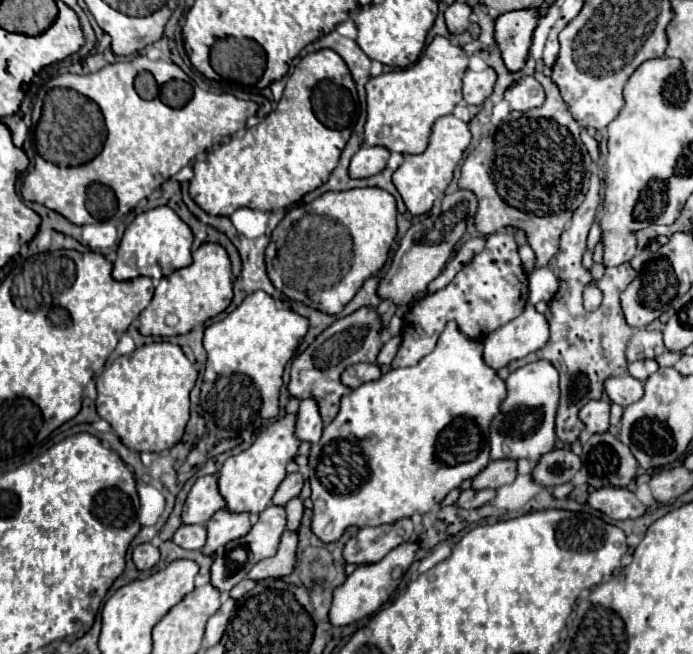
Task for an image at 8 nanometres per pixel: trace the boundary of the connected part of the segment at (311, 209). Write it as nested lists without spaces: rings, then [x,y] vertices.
[[[381,188],[325,192],[311,204],[291,208],[273,230],[265,250],[267,276],[287,298],[325,314],[339,314],[361,284],[387,262],[397,236],[395,198]]]

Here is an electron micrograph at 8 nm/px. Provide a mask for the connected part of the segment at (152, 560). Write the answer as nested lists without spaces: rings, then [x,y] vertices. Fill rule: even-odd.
[[[139,544],[133,550],[133,562],[139,570],[149,570],[159,562],[159,548],[153,544]]]

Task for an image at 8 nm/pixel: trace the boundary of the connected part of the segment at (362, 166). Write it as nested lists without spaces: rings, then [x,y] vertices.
[[[361,146],[359,152],[355,152],[355,156],[351,158],[349,176],[351,178],[375,176],[375,174],[379,174],[385,168],[387,160],[389,160],[389,150],[387,148],[381,148],[381,146],[373,146],[373,148]]]

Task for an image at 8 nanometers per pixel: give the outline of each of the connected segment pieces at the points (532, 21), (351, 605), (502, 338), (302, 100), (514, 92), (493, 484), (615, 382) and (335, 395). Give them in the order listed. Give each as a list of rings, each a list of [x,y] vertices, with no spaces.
[[[523,8],[505,12],[495,20],[495,42],[509,72],[523,70],[539,18],[539,8]]]
[[[411,540],[411,542],[405,542],[405,544],[397,546],[395,550],[391,550],[391,554],[387,554],[387,558],[383,558],[379,562],[357,566],[355,572],[351,576],[347,576],[347,580],[341,586],[337,586],[333,592],[333,606],[329,610],[331,624],[347,626],[351,622],[357,622],[357,620],[377,612],[381,608],[381,604],[385,604],[389,600],[389,596],[395,592],[395,588],[399,586],[403,572],[415,562],[419,548],[421,548],[419,542]]]
[[[527,304],[525,310],[503,328],[485,336],[483,358],[491,368],[503,368],[509,362],[527,356],[547,344],[549,324],[543,314]]]
[[[319,50],[307,54],[289,76],[277,108],[263,122],[259,122],[255,128],[245,130],[243,134],[233,136],[227,144],[221,144],[211,154],[195,160],[195,176],[189,184],[189,196],[211,216],[231,216],[237,208],[271,212],[299,202],[307,192],[313,192],[315,188],[325,184],[331,170],[337,166],[341,150],[345,148],[355,124],[355,120],[351,120],[357,108],[355,100],[355,82],[337,52]]]
[[[523,76],[519,82],[509,86],[509,90],[505,92],[505,100],[509,102],[511,110],[525,112],[541,106],[545,100],[545,94],[541,84],[533,76]]]
[[[491,460],[485,470],[481,470],[473,482],[473,490],[483,490],[483,488],[499,488],[501,484],[511,484],[517,476],[515,470],[515,460]]]
[[[629,374],[613,376],[613,378],[605,380],[605,392],[607,392],[611,402],[625,408],[625,406],[629,406],[631,402],[637,402],[643,396],[643,384]]]
[[[365,306],[359,308],[357,312],[339,318],[333,322],[315,342],[299,354],[293,364],[291,364],[291,380],[289,380],[289,392],[297,398],[303,396],[305,386],[309,388],[311,396],[319,402],[321,418],[325,424],[329,424],[337,412],[339,412],[339,400],[343,394],[347,394],[351,388],[341,382],[341,374],[347,366],[359,364],[359,362],[377,362],[377,354],[381,352],[383,342],[381,342],[381,318],[375,306]]]

